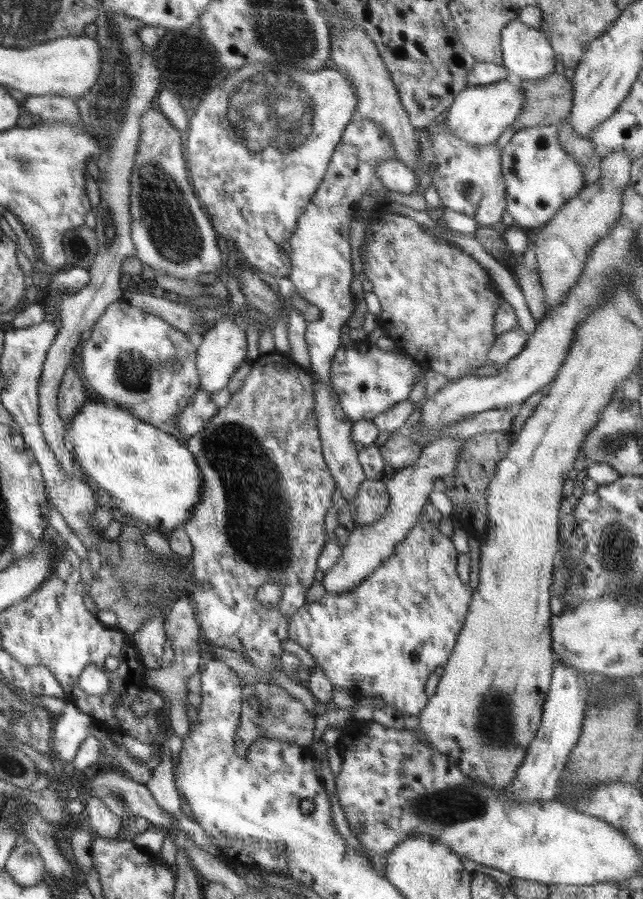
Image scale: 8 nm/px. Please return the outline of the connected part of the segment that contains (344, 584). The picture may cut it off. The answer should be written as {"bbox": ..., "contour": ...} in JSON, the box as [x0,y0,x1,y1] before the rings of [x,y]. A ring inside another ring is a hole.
{"bbox":[322,438,464,594],"contour":[[[444,438],[432,442],[422,448],[422,453],[417,462],[412,465],[388,473],[384,480],[388,490],[388,511],[386,515],[369,525],[363,525],[352,529],[346,545],[343,546],[342,556],[333,567],[324,573],[322,585],[326,594],[342,594],[361,584],[382,561],[386,560],[392,553],[396,552],[396,545],[404,540],[414,523],[418,521],[424,505],[429,500],[434,480],[448,476],[454,472],[458,464],[458,456],[463,450],[464,440],[460,438]]]}

